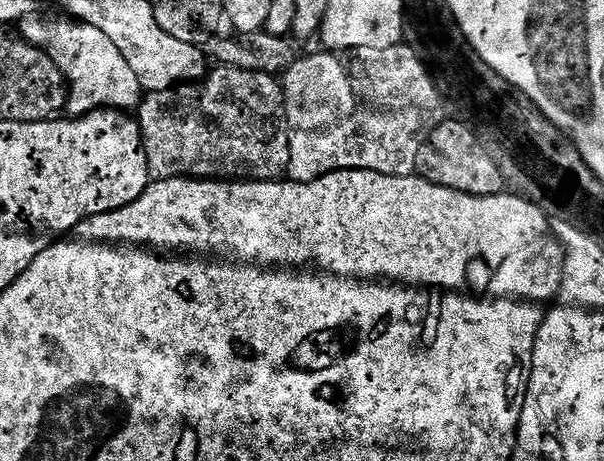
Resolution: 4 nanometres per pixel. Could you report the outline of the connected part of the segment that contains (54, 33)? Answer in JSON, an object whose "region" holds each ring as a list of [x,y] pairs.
{"region":[[[30,16],[20,22],[20,32],[25,40],[37,46],[38,49],[42,49],[61,68],[61,72],[64,73],[66,82],[68,82],[69,104],[67,109],[74,118],[78,119],[103,109],[133,111],[140,106],[143,100],[143,90],[139,79],[135,79],[135,71],[131,71],[131,67],[127,67],[127,59],[123,59],[123,55],[119,55],[119,47],[115,47],[115,43],[111,43],[111,39],[107,39],[107,35],[103,35],[103,31],[99,31],[99,27],[80,23],[60,25],[57,21],[44,21],[43,18],[37,16]]]}

